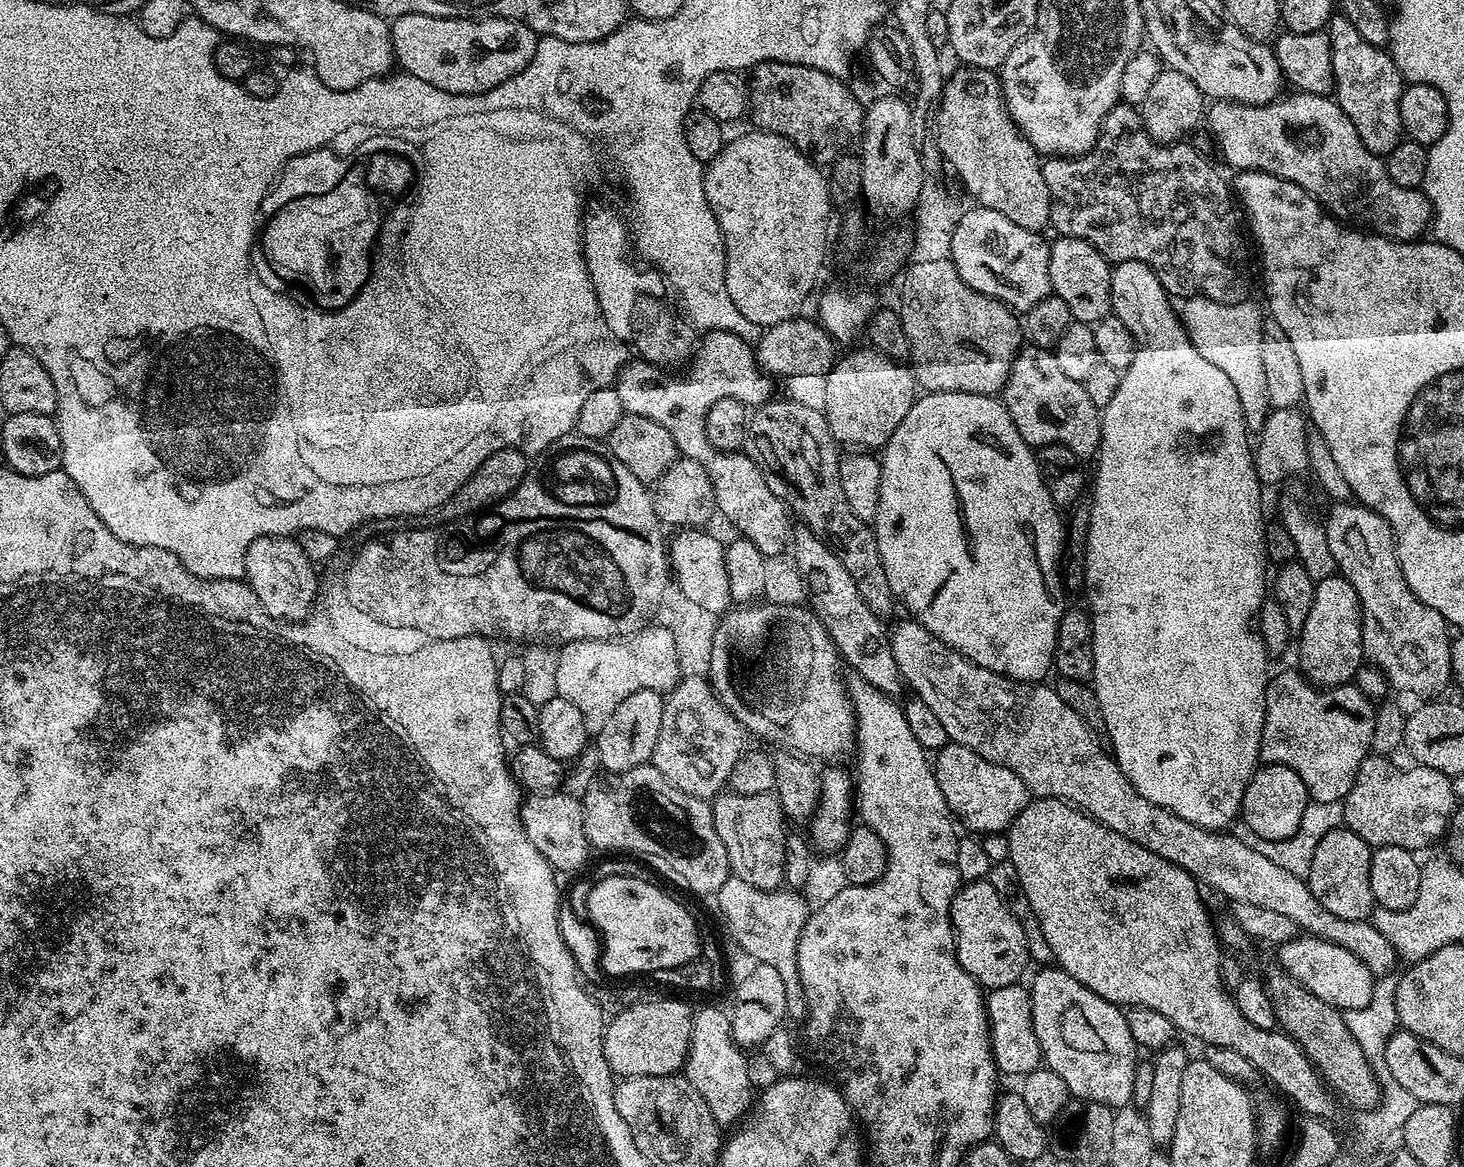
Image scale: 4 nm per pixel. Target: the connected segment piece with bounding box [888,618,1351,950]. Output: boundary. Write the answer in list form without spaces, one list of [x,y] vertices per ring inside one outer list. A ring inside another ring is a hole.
[[[903,619],[890,628],[888,641],[892,647],[892,657],[894,662],[898,662],[903,683],[907,687],[909,684],[917,692],[915,695],[918,700],[934,710],[935,717],[945,727],[949,741],[974,750],[990,762],[1014,770],[1014,774],[1022,778],[1033,797],[1067,800],[1069,804],[1087,812],[1110,830],[1138,842],[1138,846],[1186,870],[1201,885],[1209,884],[1214,891],[1221,892],[1228,902],[1250,902],[1250,906],[1274,910],[1290,918],[1290,922],[1294,922],[1301,933],[1324,939],[1348,950],[1346,938],[1350,936],[1351,919],[1330,914],[1330,910],[1326,910],[1326,906],[1322,906],[1322,902],[1314,898],[1305,877],[1290,874],[1290,870],[1282,870],[1276,859],[1266,854],[1258,854],[1258,850],[1250,850],[1250,846],[1246,846],[1246,842],[1240,841],[1235,834],[1225,834],[1223,831],[1209,832],[1207,828],[1194,826],[1186,822],[1186,818],[1178,818],[1178,814],[1142,798],[1142,794],[1134,790],[1126,774],[1122,774],[1115,759],[1105,749],[1105,753],[1100,749],[1103,748],[1101,741],[1093,736],[1092,731],[1082,722],[1082,718],[1078,718],[1078,714],[1074,714],[1074,710],[1070,710],[1070,706],[1066,706],[1066,702],[1058,698],[1055,687],[1048,685],[1047,688],[1047,683],[1044,682],[1011,680],[994,670],[986,670],[970,662],[953,648],[947,648],[916,620]]]

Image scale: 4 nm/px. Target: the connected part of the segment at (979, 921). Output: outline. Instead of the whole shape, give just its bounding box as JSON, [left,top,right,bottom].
[948,879,1028,990]

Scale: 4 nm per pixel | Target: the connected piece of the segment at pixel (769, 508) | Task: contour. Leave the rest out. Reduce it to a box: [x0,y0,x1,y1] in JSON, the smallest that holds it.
[614,332,790,558]

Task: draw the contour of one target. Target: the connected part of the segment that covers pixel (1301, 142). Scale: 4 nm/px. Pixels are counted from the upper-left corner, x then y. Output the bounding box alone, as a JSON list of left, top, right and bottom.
[1206,91,1432,241]

